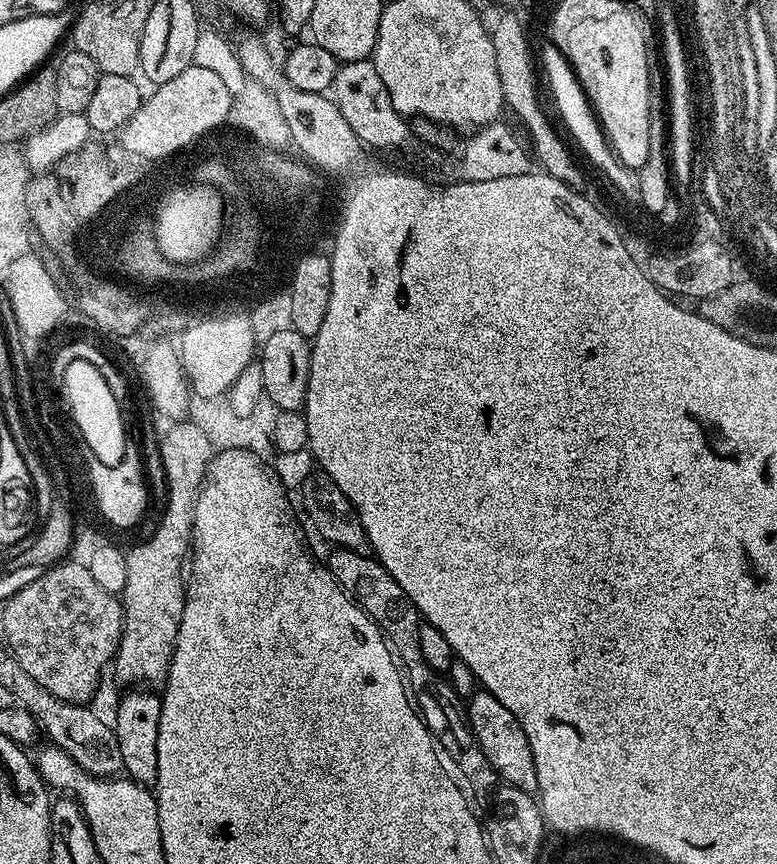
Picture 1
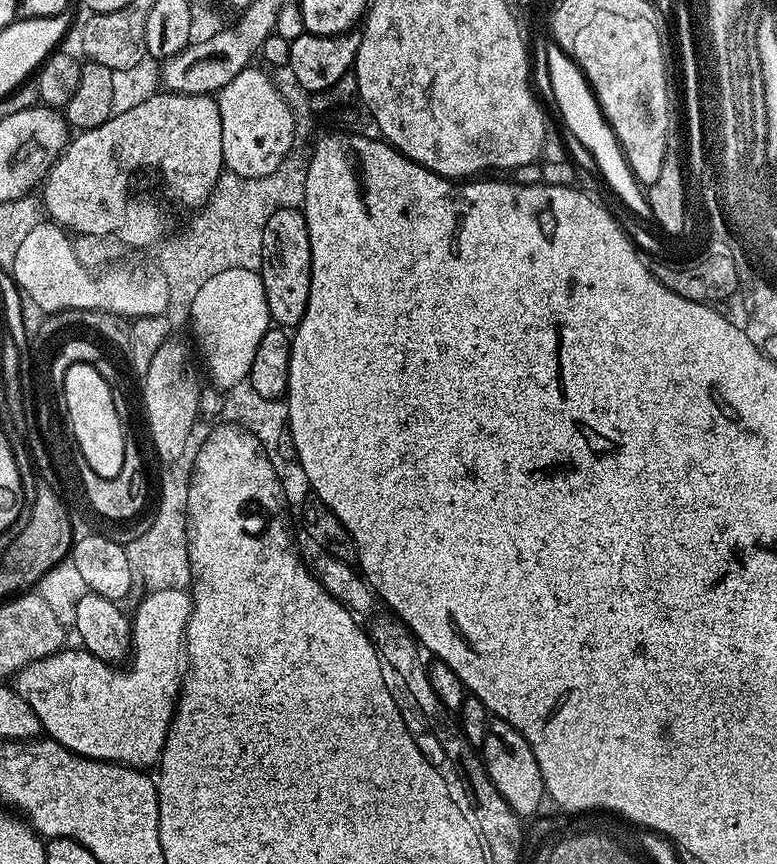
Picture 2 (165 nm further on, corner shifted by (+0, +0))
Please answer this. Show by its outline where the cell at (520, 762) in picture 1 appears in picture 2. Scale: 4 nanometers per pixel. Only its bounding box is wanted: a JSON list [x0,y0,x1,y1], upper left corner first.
[482,720,546,818]

